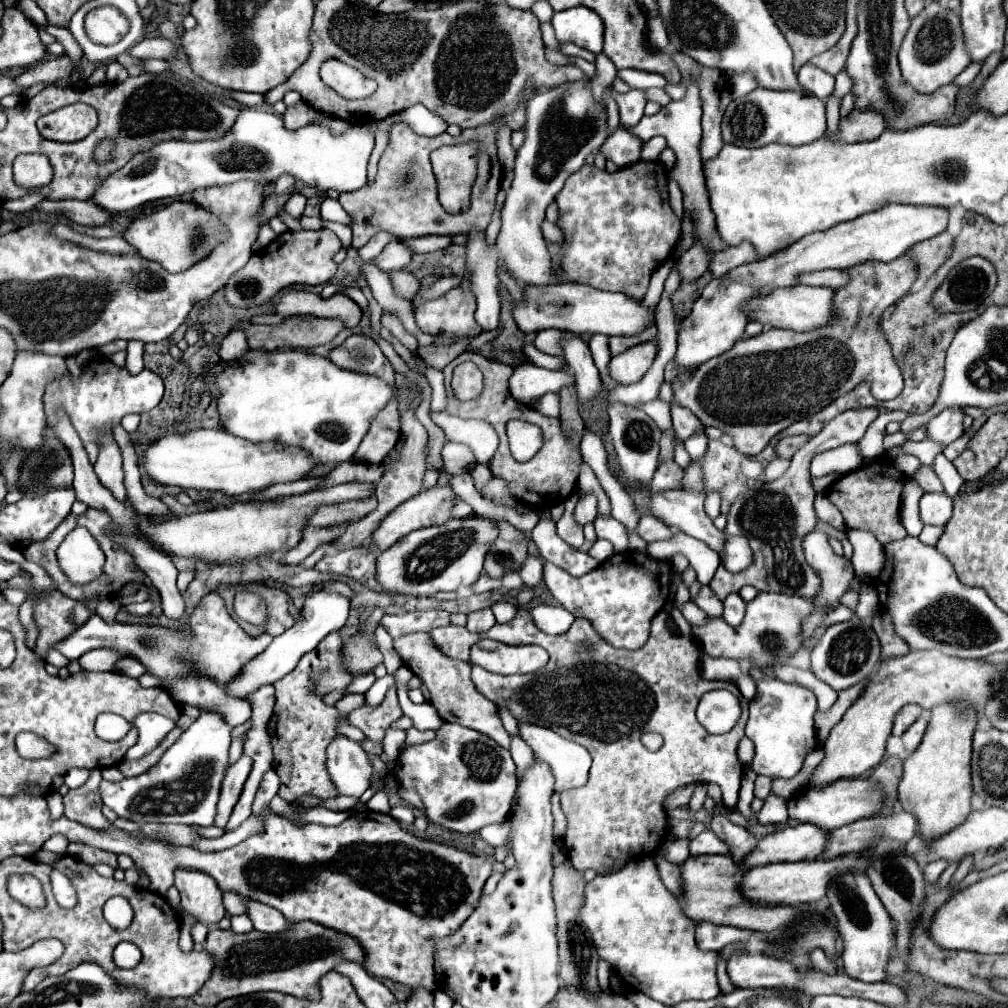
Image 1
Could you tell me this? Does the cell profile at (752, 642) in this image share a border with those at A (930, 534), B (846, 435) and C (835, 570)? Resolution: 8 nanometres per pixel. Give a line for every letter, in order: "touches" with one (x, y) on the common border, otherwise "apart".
A: apart
B: touches (787, 594)
C: touches (805, 619)

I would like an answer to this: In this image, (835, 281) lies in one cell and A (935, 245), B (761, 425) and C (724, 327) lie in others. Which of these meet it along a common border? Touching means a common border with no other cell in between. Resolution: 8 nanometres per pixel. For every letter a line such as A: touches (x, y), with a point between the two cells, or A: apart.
A: apart
B: touches (847, 283)
C: touches (820, 270)

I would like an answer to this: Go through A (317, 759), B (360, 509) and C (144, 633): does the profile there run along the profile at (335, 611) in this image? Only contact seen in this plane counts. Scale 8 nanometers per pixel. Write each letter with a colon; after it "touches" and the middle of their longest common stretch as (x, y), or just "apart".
A: touches (304, 655)
B: apart
C: touches (248, 662)

